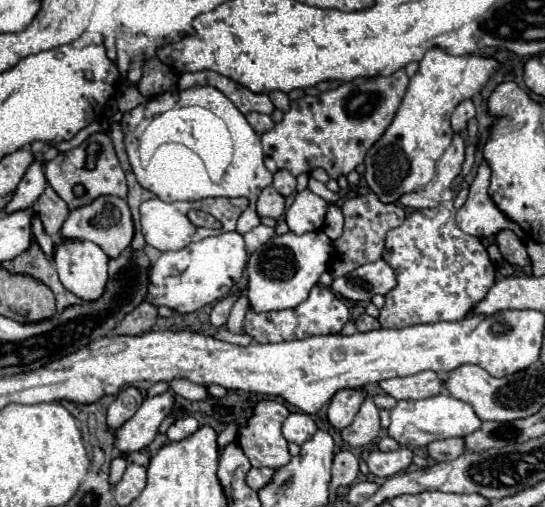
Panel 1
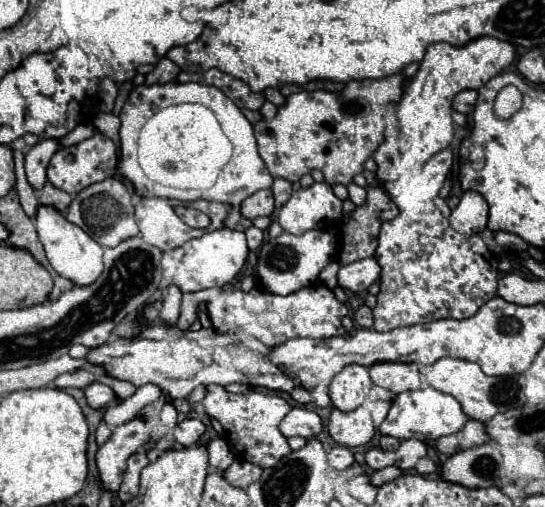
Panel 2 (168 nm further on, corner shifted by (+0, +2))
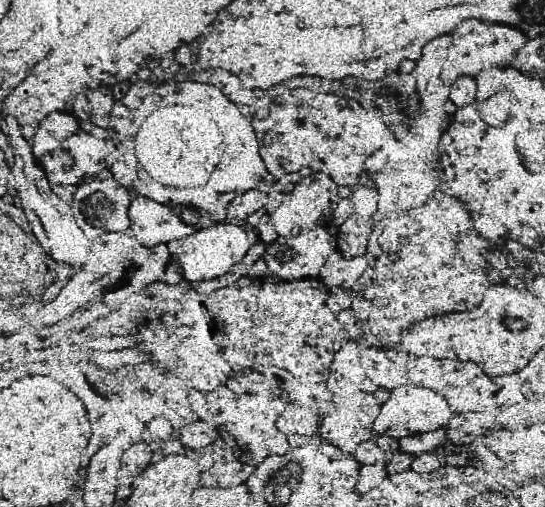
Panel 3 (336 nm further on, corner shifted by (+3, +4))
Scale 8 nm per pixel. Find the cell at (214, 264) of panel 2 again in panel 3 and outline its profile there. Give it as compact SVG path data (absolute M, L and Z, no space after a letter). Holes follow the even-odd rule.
M223 221L223 223L213 223L211 227L193 233L181 245L175 259L181 267L185 281L195 283L195 281L207 281L207 279L215 279L215 277L225 275L237 261L241 261L247 255L247 251L249 251L249 243L247 243L245 229Z

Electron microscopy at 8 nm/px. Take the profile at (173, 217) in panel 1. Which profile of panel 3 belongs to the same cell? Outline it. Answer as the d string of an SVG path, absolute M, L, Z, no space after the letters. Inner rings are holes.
M137 197L129 207L129 217L135 239L147 247L183 241L199 229L185 225L171 207L165 207L149 197Z

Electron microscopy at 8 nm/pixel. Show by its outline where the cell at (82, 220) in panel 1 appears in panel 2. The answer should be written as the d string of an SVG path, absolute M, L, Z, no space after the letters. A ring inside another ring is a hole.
M108 177L88 189L82 189L70 203L66 217L82 227L88 235L92 235L104 247L116 247L122 239L138 235L138 223L134 219L134 205L132 193L128 185L116 177Z

